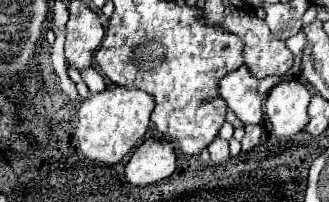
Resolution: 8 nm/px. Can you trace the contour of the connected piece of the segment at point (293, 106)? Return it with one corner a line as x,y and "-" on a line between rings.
296,79
280,81
266,99
266,117
278,137
298,135
308,123
310,91

